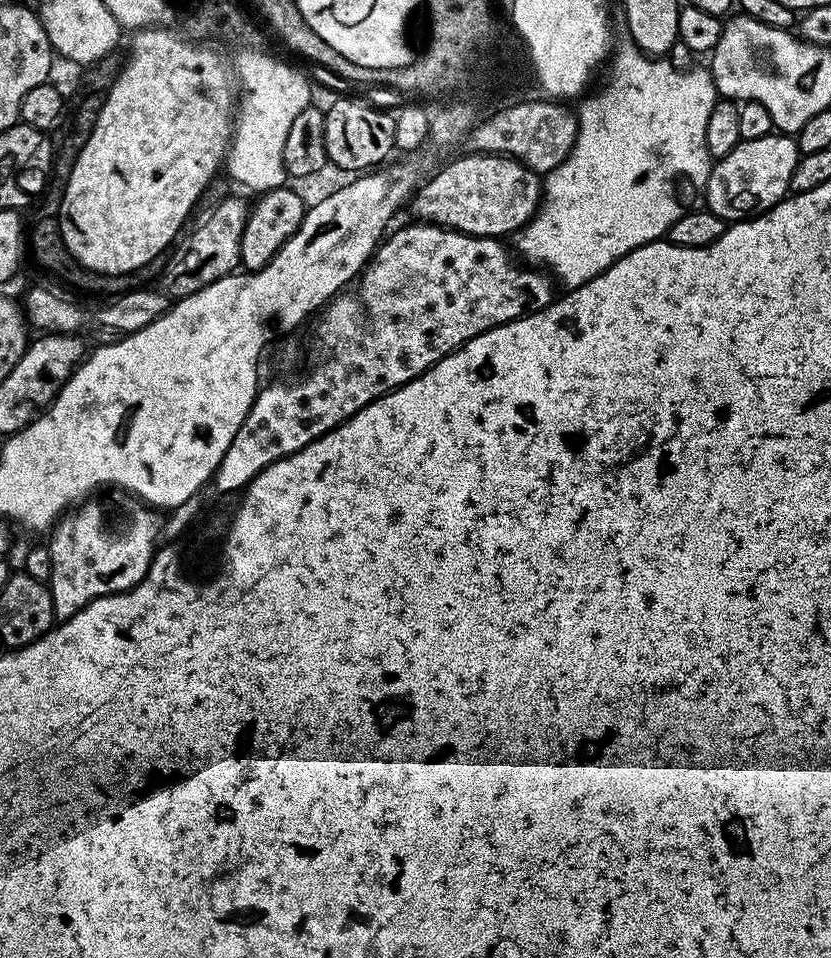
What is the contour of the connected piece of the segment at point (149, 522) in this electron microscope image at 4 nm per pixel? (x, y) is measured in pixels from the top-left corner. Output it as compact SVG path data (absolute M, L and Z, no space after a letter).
M123 490L109 492L112 492L109 496L97 495L95 498L89 498L75 505L71 511L61 516L55 527L51 529L52 578L50 589L57 621L68 620L78 609L86 607L91 600L113 596L116 592L127 592L129 588L135 588L136 583L148 573L148 567L152 565L152 557L158 551L156 539L159 541L162 536L161 517L156 517L159 515L143 500Z

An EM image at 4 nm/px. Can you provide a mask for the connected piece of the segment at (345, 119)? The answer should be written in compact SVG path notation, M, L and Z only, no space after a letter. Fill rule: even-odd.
M336 100L332 105L327 105L324 130L329 165L333 169L336 167L344 172L352 172L348 174L360 174L383 165L389 159L387 156L396 148L395 125L396 117L391 111L379 112L356 100Z

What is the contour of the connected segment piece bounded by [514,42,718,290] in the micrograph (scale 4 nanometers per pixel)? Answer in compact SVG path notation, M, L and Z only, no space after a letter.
M624 42L624 45L620 49L618 48L611 53L610 63L607 65L607 68L609 67L608 77L605 78L604 85L593 96L585 95L583 97L583 100L585 99L584 105L578 108L580 125L578 126L578 135L570 154L553 172L549 172L543 177L540 207L536 209L536 213L530 217L528 223L514 236L517 248L515 248L515 251L518 256L518 251L520 251L521 257L519 256L519 259L532 266L542 266L545 273L551 274L557 281L560 279L565 284L563 287L568 290L590 282L590 278L602 274L614 262L621 260L627 252L632 252L644 244L651 244L652 241L661 239L667 233L669 226L674 222L678 222L678 218L682 218L682 214L689 211L697 203L695 200L699 196L701 199L714 163L712 155L706 150L706 121L710 118L710 110L714 110L718 99L716 84L712 80L711 71L704 67L692 68L689 72L683 72L682 69L675 68L668 61L668 58L645 56L631 42Z

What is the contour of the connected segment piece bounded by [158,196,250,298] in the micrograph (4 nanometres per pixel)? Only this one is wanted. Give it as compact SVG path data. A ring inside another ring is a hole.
M232 196L209 211L208 217L192 232L187 233L188 241L176 261L171 261L168 280L161 279L159 291L169 298L189 296L206 286L210 286L218 278L233 275L240 268L240 243L242 230L248 221L249 201L239 200ZM172 268L172 273L171 272ZM161 283L161 284L160 284Z

